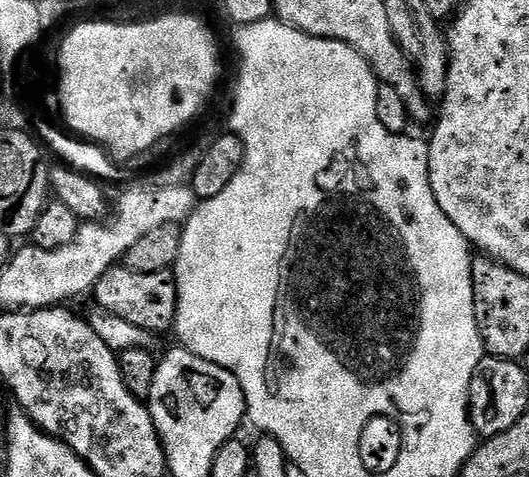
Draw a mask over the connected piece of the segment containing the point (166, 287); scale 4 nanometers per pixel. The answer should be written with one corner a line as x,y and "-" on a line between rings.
126,266
110,268
96,282
93,297
100,309
117,318
125,318
125,322
133,322
133,326
141,326
141,330
149,330
156,334
170,333
177,318
177,282
174,271
157,274
137,274

